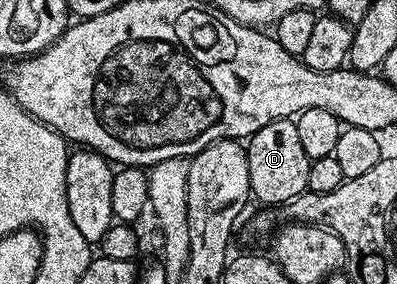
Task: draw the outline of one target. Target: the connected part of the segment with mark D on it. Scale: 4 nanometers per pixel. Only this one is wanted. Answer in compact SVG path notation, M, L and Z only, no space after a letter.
M293 119L271 121L271 125L263 125L259 133L251 136L247 143L249 152L249 190L252 198L261 203L281 203L288 205L292 199L299 197L307 190L307 173L310 160L307 153L303 153L303 144L299 142L299 129Z

